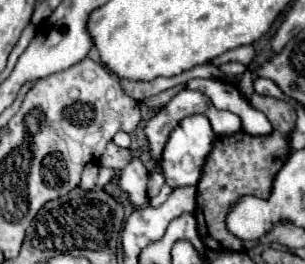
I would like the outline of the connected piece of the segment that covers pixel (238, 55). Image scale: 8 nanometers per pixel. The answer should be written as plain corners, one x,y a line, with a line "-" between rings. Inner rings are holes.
242,45
242,47
236,47
236,49
232,49
232,51
226,51
226,53
224,53
222,57
218,57
214,63
220,65
220,63
224,63
224,61
238,61
238,63
242,63
242,65
250,65
252,57
254,57
254,47
252,47
252,45

